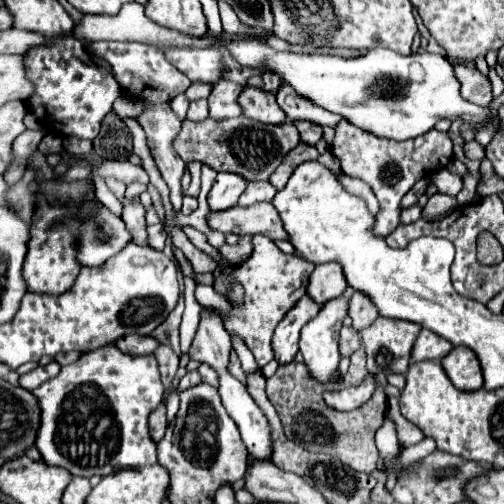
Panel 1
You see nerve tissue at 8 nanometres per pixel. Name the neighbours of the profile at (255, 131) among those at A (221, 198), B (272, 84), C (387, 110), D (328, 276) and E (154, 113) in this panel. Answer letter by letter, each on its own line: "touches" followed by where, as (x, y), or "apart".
A: touches (236, 174)
B: apart
C: apart
D: apart
E: touches (174, 146)

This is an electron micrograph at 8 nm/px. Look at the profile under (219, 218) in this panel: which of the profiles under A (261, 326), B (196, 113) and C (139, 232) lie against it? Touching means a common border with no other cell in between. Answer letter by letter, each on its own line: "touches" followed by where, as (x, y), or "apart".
A: touches (266, 236)
B: apart
C: apart

